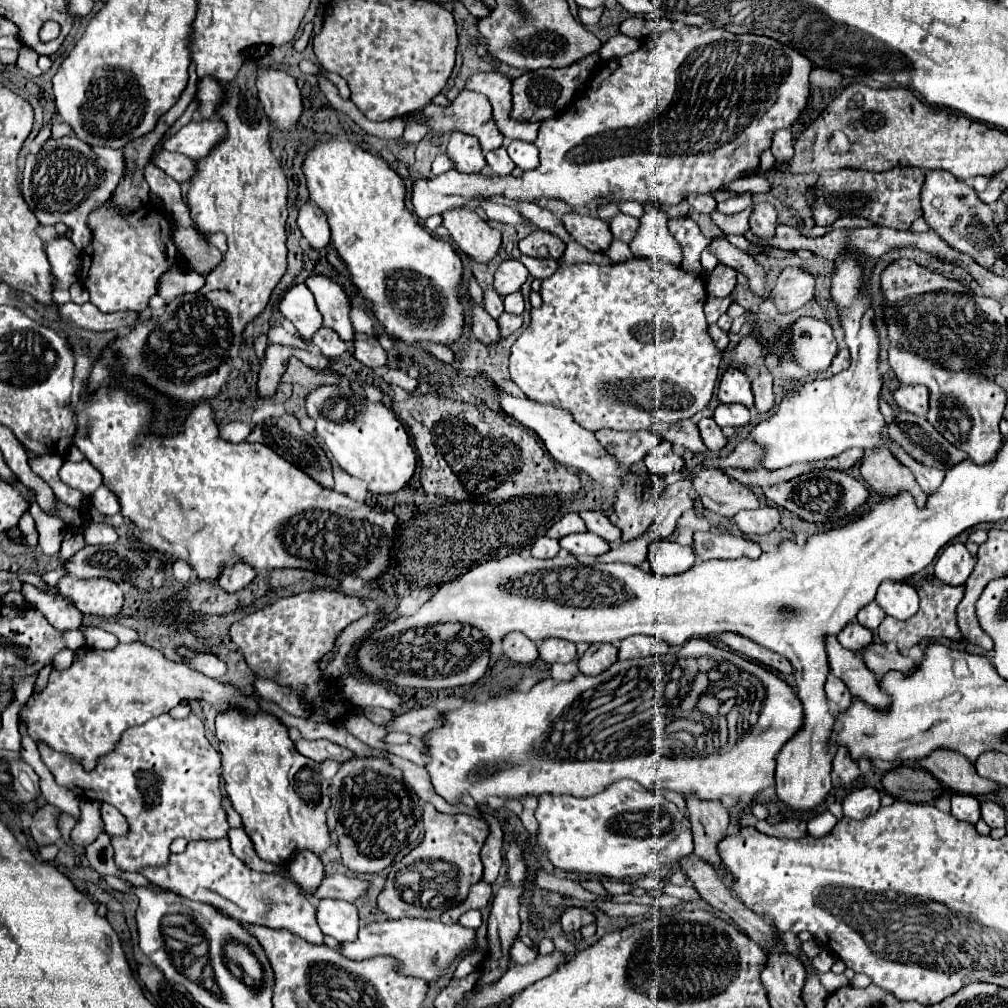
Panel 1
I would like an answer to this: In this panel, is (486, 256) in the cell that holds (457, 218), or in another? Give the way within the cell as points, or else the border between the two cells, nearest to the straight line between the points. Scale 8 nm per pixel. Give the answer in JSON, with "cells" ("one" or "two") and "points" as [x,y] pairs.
{"cells":"one","points":[[461,228]]}

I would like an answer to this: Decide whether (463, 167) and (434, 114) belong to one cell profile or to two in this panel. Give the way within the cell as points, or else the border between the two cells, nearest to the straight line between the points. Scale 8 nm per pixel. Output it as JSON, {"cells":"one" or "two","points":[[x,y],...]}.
{"cells":"two","points":[[450,135],[460,132],[476,137],[483,154],[485,154]]}

